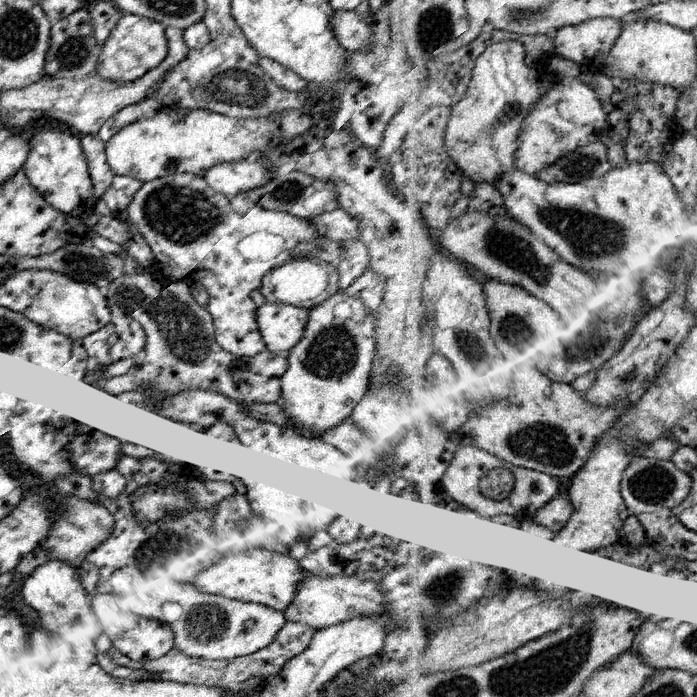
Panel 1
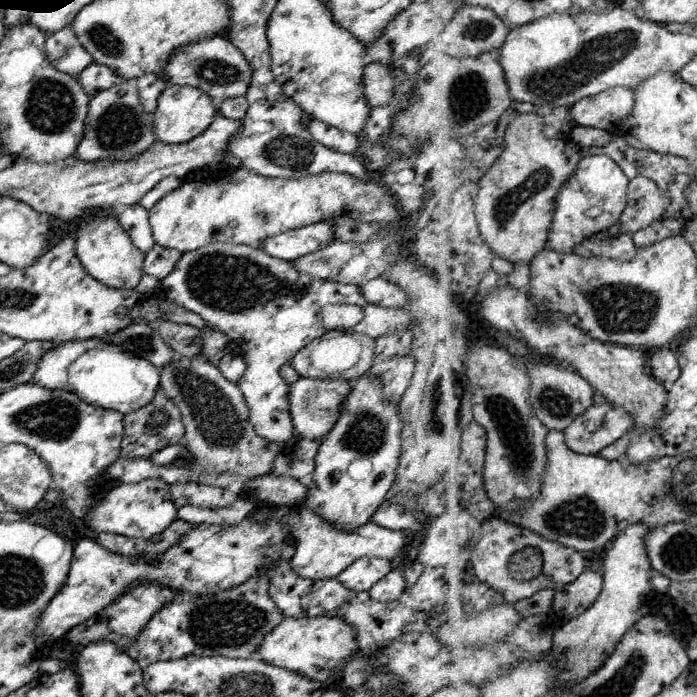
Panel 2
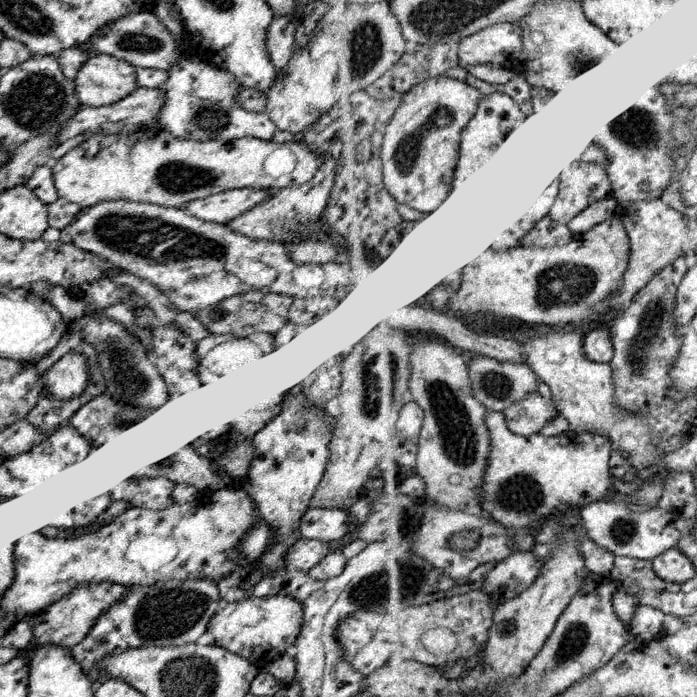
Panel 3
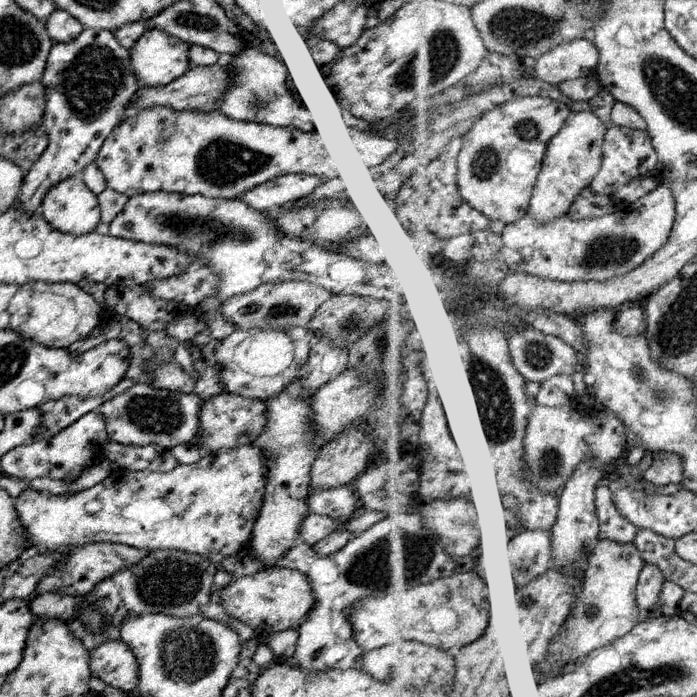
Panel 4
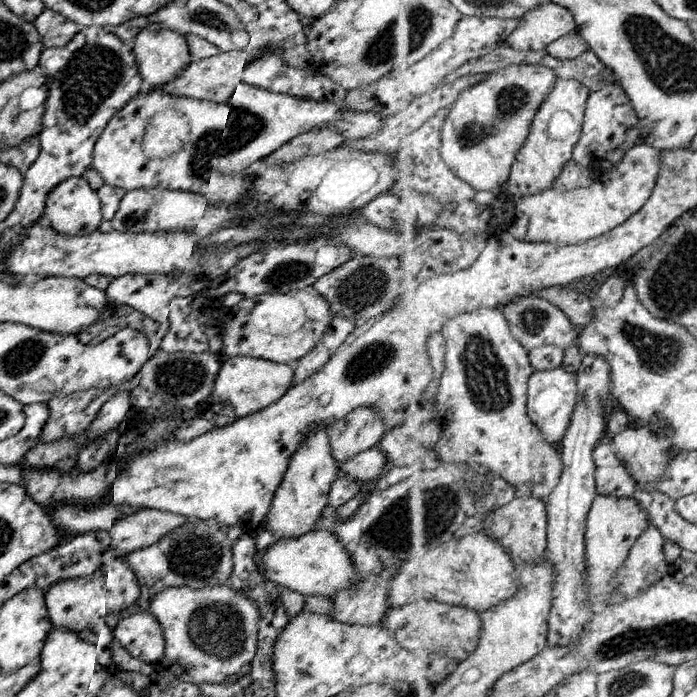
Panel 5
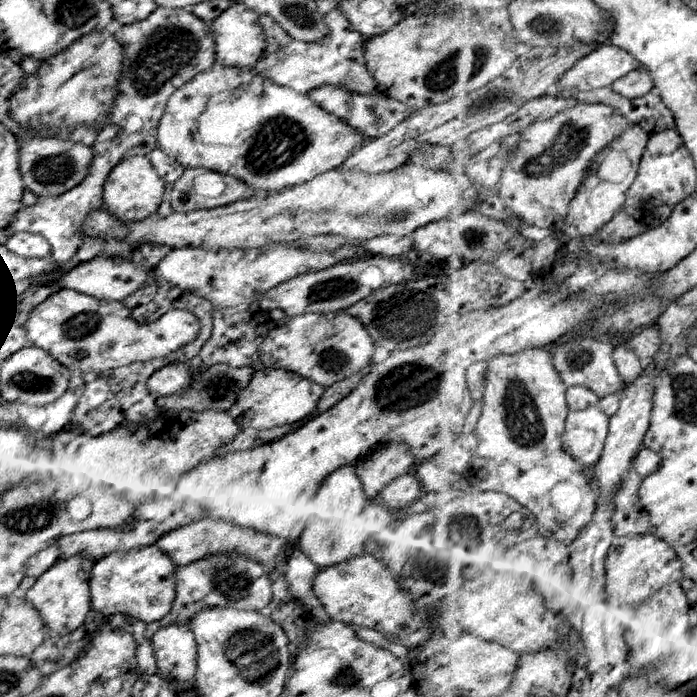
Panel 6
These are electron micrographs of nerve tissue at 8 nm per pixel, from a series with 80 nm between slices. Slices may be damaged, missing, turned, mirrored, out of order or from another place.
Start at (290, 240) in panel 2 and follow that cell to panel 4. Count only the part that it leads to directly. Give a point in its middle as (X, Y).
(284, 190)

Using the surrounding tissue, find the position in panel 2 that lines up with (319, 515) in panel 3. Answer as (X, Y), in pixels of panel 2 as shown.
(381, 533)

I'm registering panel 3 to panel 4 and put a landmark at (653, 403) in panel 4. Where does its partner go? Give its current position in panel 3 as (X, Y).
(628, 427)

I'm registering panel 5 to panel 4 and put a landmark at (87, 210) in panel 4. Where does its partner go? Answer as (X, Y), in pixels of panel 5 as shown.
(87, 207)

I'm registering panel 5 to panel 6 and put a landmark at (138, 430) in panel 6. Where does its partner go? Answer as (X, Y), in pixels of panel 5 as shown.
(99, 453)

